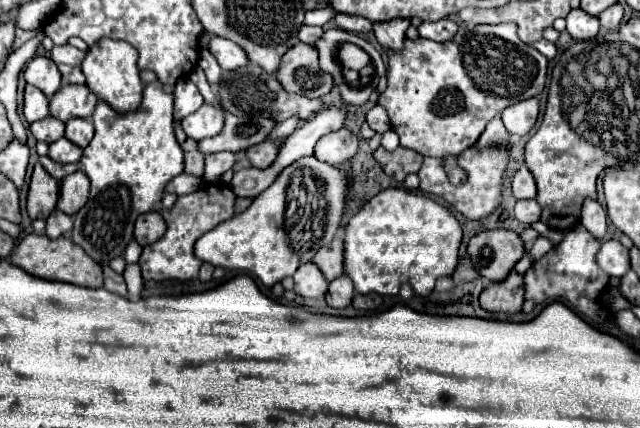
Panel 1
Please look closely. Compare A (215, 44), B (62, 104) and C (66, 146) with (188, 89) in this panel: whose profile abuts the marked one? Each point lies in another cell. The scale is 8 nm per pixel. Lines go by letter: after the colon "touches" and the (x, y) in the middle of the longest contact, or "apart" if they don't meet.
A: apart
B: apart
C: apart

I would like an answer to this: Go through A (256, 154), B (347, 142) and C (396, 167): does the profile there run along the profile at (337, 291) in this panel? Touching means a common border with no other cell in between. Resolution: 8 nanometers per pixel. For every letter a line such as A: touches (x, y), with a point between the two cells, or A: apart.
A: apart
B: apart
C: apart

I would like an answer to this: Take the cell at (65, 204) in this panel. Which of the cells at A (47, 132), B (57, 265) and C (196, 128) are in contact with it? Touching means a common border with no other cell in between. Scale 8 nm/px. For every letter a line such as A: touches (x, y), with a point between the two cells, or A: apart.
A: apart
B: apart
C: apart

